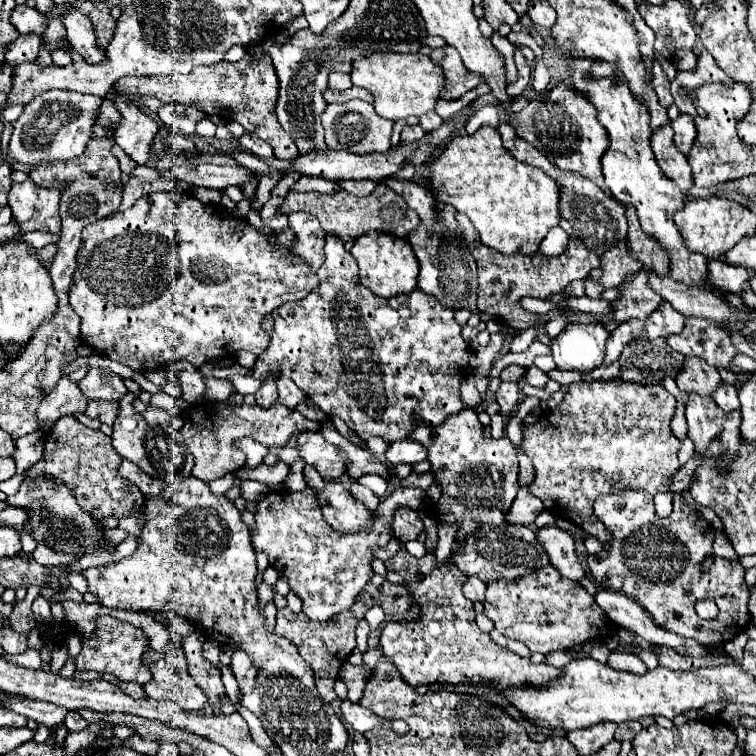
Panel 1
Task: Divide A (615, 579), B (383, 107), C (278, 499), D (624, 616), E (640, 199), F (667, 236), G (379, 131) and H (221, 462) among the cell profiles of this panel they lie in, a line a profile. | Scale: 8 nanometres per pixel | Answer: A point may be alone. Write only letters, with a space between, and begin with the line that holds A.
A
B
C
D
E F
G
H

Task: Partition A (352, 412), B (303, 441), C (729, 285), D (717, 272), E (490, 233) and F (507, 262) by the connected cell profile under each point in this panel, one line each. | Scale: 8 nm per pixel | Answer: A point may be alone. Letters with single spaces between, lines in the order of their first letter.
A
B
C D
E
F

